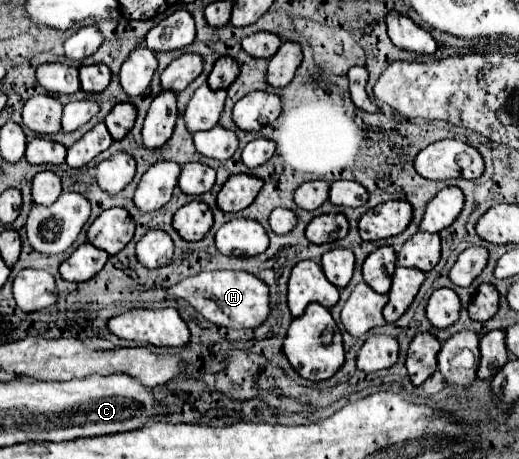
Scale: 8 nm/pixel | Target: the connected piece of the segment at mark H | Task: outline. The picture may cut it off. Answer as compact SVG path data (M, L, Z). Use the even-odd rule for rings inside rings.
M211 271L183 279L181 283L167 289L169 295L185 299L193 305L207 321L231 327L231 329L253 329L269 317L269 287L247 271Z

